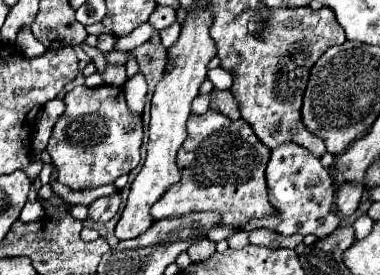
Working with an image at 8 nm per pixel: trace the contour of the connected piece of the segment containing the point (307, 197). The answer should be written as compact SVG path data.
M279 145L271 151L271 159L267 163L267 187L269 187L269 199L275 207L275 217L265 217L263 221L247 221L243 227L227 227L221 225L217 229L209 231L209 239L213 243L219 243L227 237L231 237L235 231L255 231L255 229L271 229L279 235L315 235L319 239L331 235L339 225L341 217L333 211L335 201L335 185L331 171L321 165L317 157L313 157L307 149L299 145Z

